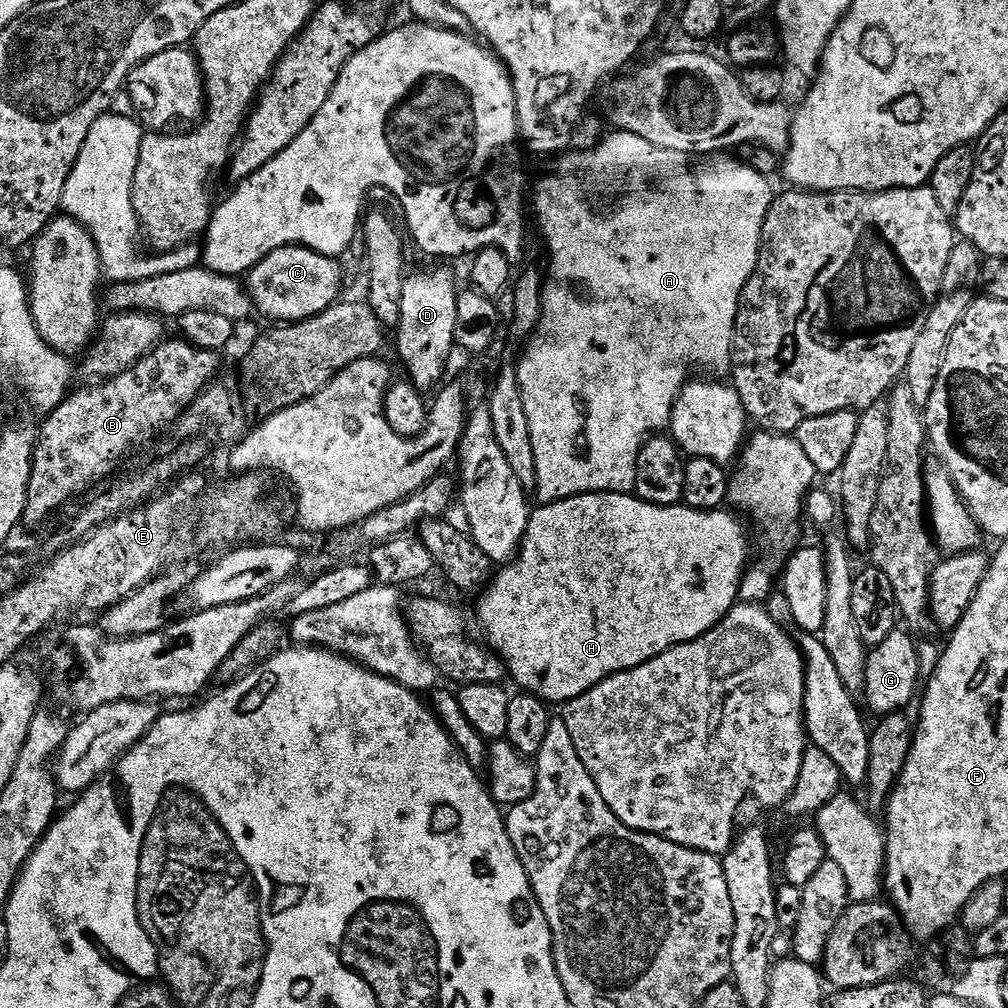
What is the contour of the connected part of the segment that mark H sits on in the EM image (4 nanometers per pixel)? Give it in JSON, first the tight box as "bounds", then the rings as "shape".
{"bounds":[475,492,750,706],"shape":[[[587,492],[553,504],[540,504],[531,509],[528,529],[520,544],[518,555],[503,565],[493,575],[488,587],[479,593],[480,601],[476,604],[477,617],[475,616],[479,631],[482,636],[484,631],[483,639],[488,647],[504,661],[507,675],[510,680],[512,676],[517,689],[529,692],[531,696],[537,696],[549,705],[563,706],[568,701],[586,694],[586,690],[598,686],[598,682],[630,670],[634,666],[642,666],[642,662],[650,662],[650,658],[706,634],[734,607],[740,595],[740,579],[744,577],[750,563],[750,536],[749,533],[748,536],[744,533],[744,528],[739,522],[741,523],[728,510],[703,512],[697,508],[687,507],[683,503],[658,506],[639,500],[635,494],[627,492]]]}

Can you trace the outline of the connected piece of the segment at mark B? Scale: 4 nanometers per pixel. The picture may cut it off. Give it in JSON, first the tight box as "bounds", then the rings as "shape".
{"bounds":[23,338,221,524],"shape":[[[165,338],[147,352],[130,370],[112,376],[108,380],[89,383],[89,388],[69,391],[62,403],[47,413],[48,416],[38,428],[36,453],[32,455],[32,473],[28,505],[24,511],[23,523],[40,524],[48,520],[59,508],[64,508],[75,496],[80,496],[91,484],[108,476],[139,444],[159,434],[163,428],[177,423],[191,408],[197,396],[213,383],[220,368],[221,353],[202,350],[183,338]]]}

